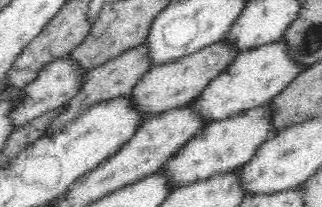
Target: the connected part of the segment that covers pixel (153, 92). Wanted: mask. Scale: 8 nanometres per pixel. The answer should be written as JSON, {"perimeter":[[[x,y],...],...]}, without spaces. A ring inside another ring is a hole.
{"perimeter":[[[224,39],[193,55],[155,65],[137,81],[129,99],[132,99],[132,104],[136,106],[137,111],[144,112],[149,117],[188,104],[197,98],[209,81],[223,72],[239,54],[240,51],[237,51],[233,45],[227,44]]]}

